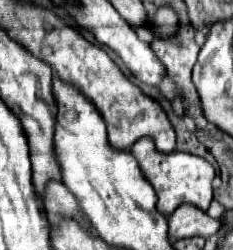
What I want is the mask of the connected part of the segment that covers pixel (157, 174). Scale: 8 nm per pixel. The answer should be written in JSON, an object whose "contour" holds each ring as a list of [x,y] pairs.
{"contour":[[[141,137],[131,153],[135,155],[135,159],[139,161],[141,171],[145,173],[145,177],[149,179],[149,183],[153,185],[159,201],[157,201],[157,209],[163,215],[171,215],[181,203],[189,203],[199,207],[201,211],[207,211],[211,199],[213,199],[213,179],[215,179],[215,169],[209,161],[191,155],[191,153],[181,153],[181,151],[173,151],[173,153],[159,153],[155,149],[153,139],[149,137]]]}

